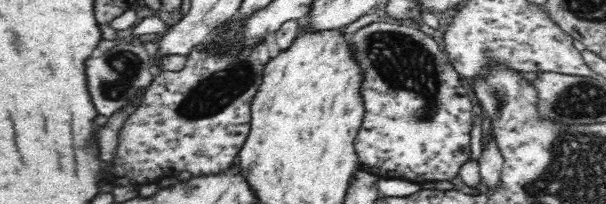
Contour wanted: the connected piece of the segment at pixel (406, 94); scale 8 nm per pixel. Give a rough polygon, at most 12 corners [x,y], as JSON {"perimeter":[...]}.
{"perimeter":[[349,34],[362,74],[358,168],[450,181],[472,109],[434,38]]}

